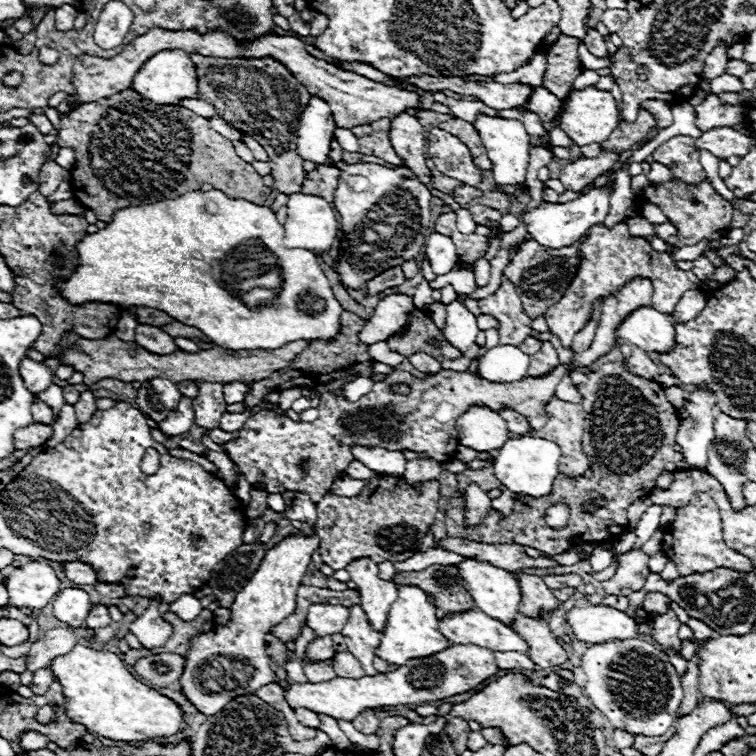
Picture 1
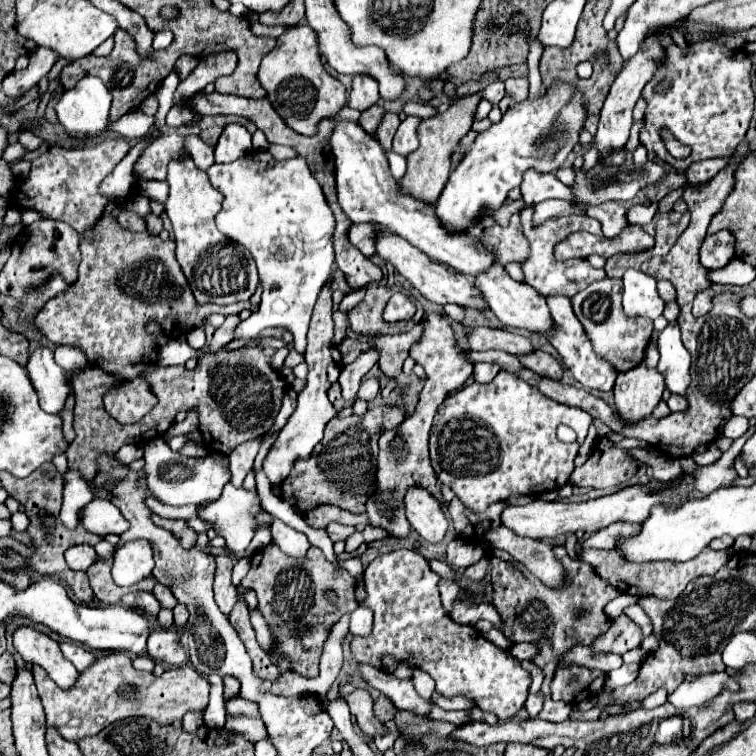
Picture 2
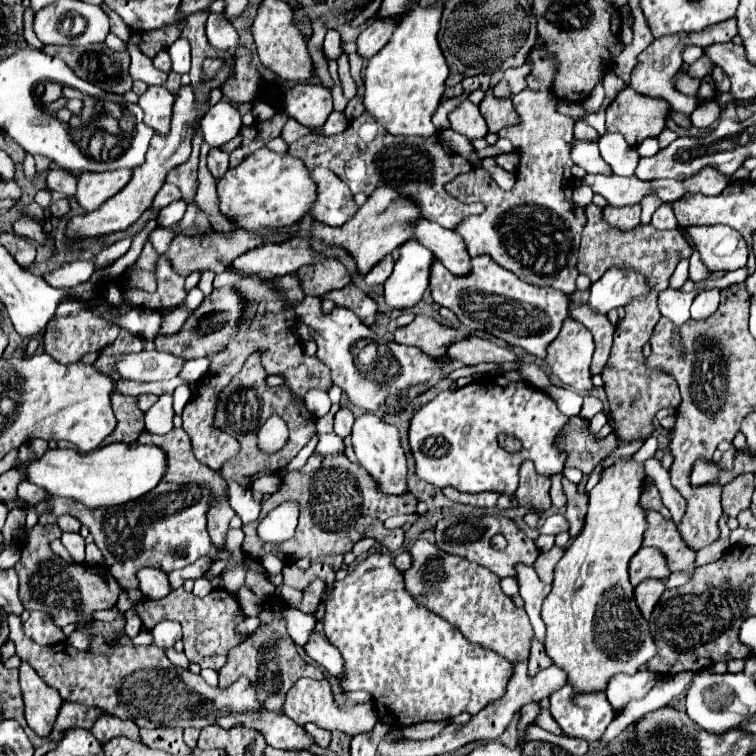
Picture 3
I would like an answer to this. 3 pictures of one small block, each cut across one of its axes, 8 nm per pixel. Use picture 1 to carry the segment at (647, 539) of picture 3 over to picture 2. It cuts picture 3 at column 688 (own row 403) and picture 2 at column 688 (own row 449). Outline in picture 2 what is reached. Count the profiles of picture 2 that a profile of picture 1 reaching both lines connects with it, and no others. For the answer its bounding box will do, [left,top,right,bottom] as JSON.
[578,548,732,598]

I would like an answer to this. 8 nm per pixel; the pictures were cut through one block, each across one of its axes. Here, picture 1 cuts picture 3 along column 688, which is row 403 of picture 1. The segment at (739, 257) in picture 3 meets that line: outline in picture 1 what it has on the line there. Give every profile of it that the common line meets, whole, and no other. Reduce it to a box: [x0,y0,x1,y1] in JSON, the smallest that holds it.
[224,382,250,404]

